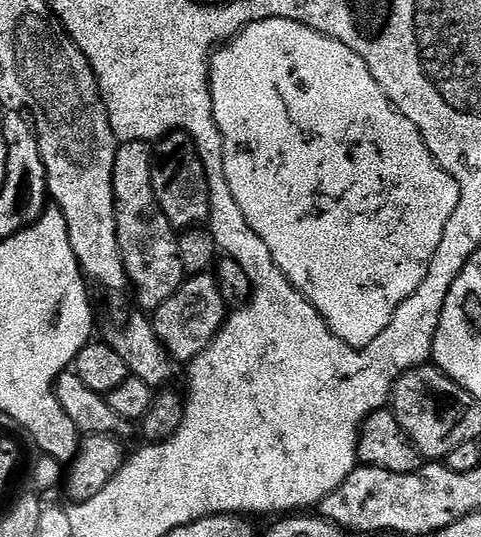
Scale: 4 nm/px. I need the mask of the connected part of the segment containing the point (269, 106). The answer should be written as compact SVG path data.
M279 16L260 20L249 24L229 43L220 45L209 62L209 89L215 122L223 134L223 170L231 185L231 194L235 194L235 202L239 202L239 210L243 210L243 218L247 218L247 226L267 242L275 266L279 266L293 287L319 310L335 338L352 348L371 346L371 342L391 326L395 310L399 310L401 303L419 290L419 282L427 278L427 266L431 266L431 258L435 258L435 250L439 250L439 242L443 242L443 230L447 230L447 222L451 222L451 214L455 214L455 206L459 206L461 191L455 178L451 178L451 174L439 166L431 150L427 150L427 142L423 142L415 122L407 119L387 98L371 70L367 70L367 62L363 62L355 50L343 46L343 42L324 36L302 21L283 20Z

